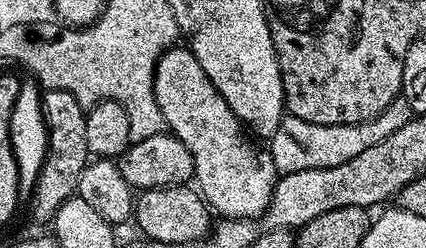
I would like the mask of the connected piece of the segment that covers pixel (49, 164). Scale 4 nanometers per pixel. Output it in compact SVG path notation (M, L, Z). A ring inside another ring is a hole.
M44 90L41 108L48 130L48 150L33 186L30 208L38 221L55 219L58 208L76 194L78 180L88 167L90 155L86 148L86 108L65 90Z

